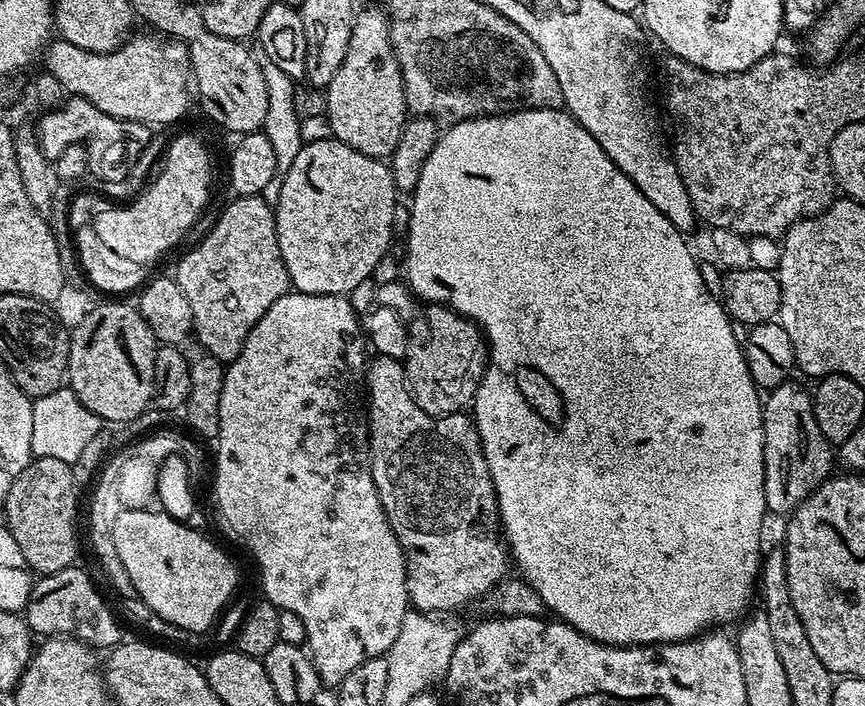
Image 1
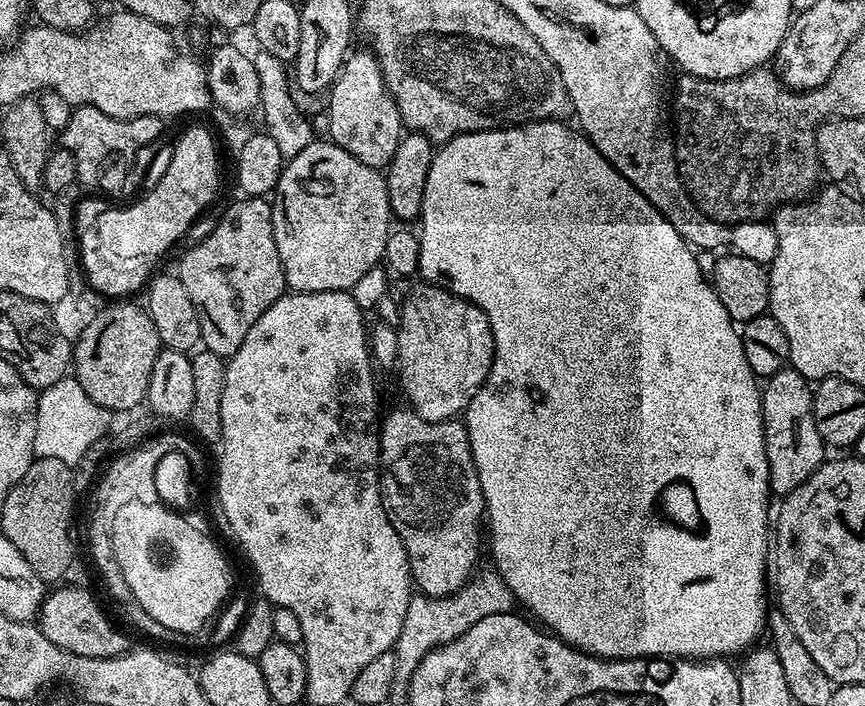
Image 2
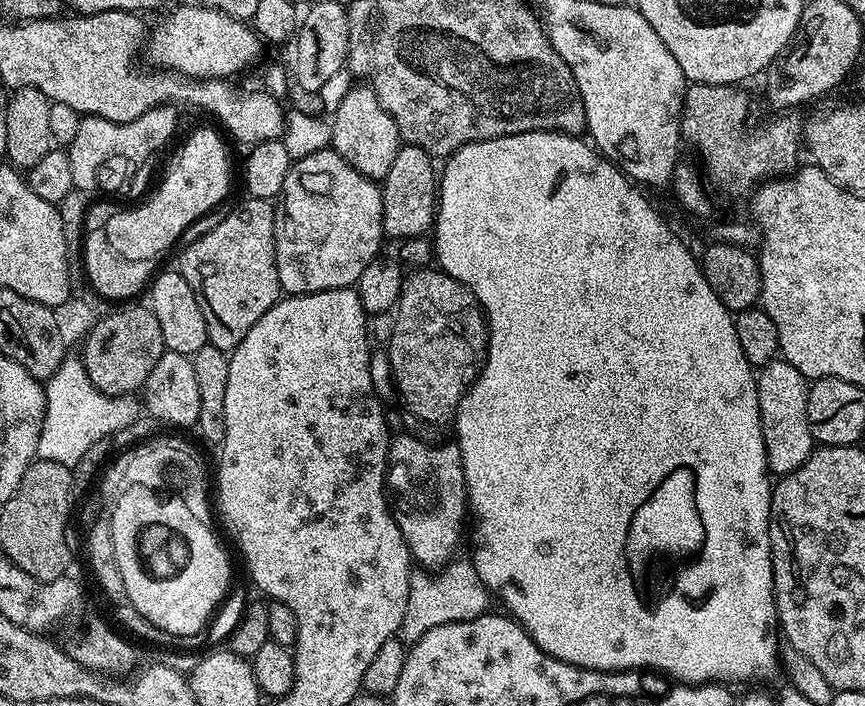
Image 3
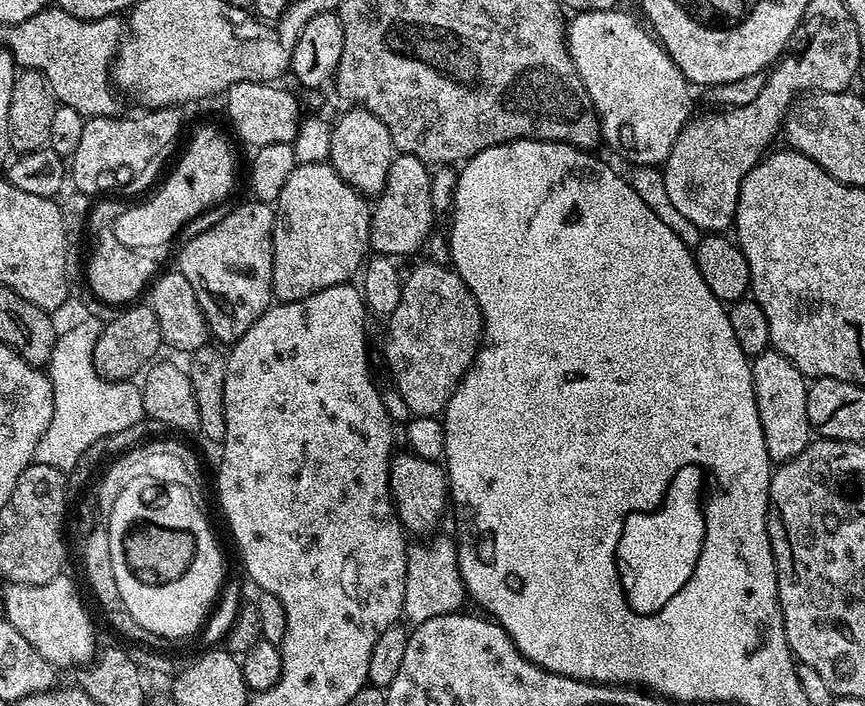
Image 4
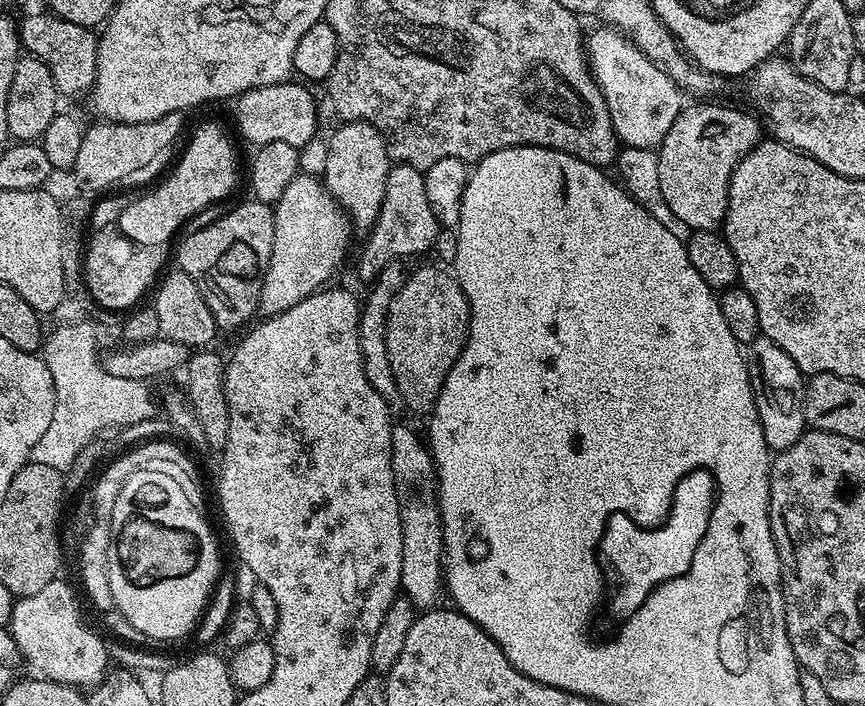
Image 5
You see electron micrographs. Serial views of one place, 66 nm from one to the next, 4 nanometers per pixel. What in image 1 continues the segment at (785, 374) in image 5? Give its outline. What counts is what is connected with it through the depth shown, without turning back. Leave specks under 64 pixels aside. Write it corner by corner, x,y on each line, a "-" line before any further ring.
785,382
763,397
764,410
764,497
768,512
790,514
827,480
834,460
833,445
818,430
809,389

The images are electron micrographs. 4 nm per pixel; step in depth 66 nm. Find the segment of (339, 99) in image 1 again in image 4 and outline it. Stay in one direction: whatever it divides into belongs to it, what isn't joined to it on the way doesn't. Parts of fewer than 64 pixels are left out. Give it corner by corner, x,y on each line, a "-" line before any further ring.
359,106
347,109
349,112
340,121
331,125
332,137
327,163
365,198
375,198
386,186
386,174
390,174
394,149
390,130
370,110

